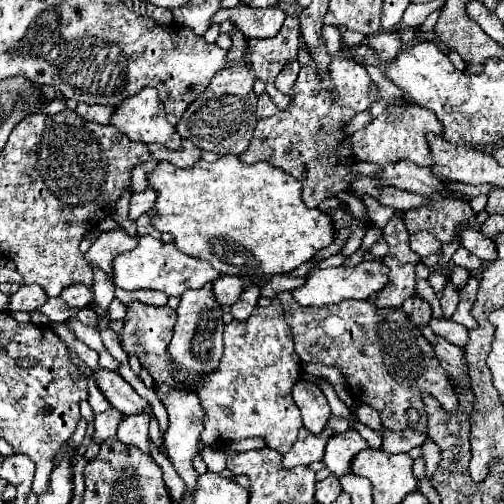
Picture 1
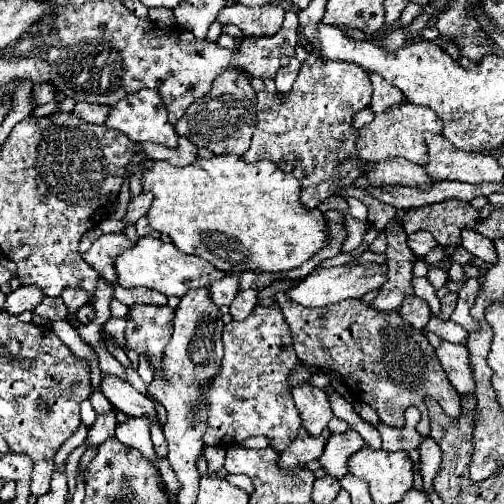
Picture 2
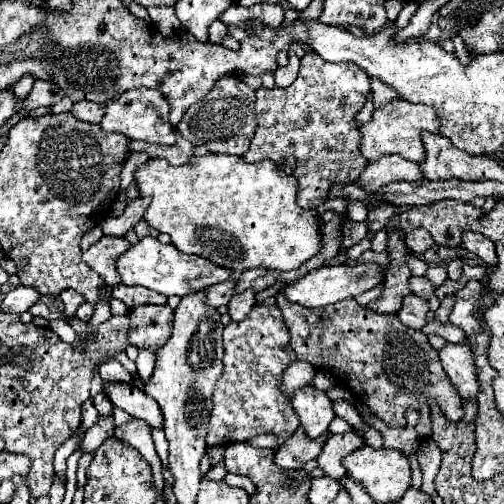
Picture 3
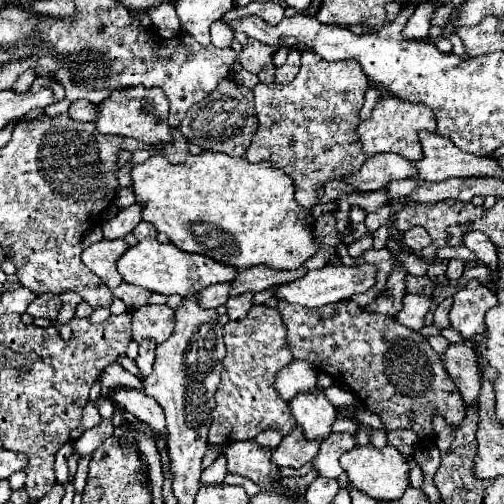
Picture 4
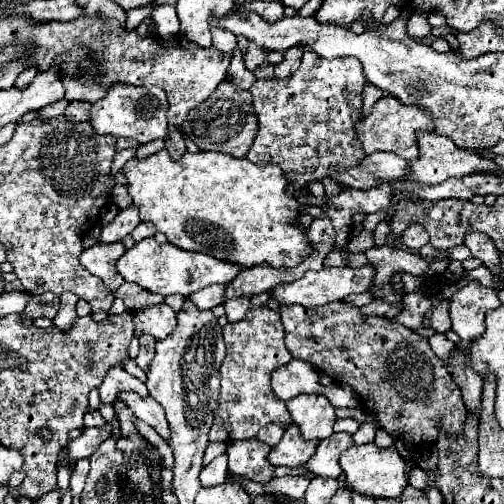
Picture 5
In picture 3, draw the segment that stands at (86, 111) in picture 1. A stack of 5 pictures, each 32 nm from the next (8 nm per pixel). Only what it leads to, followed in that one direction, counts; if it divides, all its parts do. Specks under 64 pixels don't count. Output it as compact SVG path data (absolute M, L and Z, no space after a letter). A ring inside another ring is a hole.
M82 100L82 102L76 102L76 104L72 106L70 114L72 114L74 118L78 118L78 120L86 120L86 122L96 122L96 124L98 124L98 118L100 118L100 114L102 114L102 106Z

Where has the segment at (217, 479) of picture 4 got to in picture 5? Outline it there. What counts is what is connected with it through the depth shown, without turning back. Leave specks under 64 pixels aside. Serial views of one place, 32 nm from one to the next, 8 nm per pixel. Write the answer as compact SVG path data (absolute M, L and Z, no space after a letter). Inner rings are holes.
M224 453L202 468L199 479L203 487L212 487L224 483L227 474L228 458Z

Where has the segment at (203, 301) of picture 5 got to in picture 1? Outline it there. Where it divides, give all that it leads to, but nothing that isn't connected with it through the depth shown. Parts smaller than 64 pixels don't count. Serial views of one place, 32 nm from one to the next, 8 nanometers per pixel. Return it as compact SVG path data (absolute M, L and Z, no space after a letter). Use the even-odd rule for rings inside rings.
M220 276L220 280L214 282L214 298L218 304L234 304L242 290L238 276Z

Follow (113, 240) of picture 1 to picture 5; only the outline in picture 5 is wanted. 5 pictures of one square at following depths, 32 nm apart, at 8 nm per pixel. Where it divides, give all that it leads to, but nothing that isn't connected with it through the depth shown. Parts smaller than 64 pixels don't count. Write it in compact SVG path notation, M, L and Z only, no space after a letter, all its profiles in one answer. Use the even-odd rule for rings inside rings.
M96 242L92 248L86 248L80 256L80 264L94 276L98 276L110 292L116 292L116 288L124 282L120 272L116 270L116 260L124 254L122 242L116 244L100 244Z

